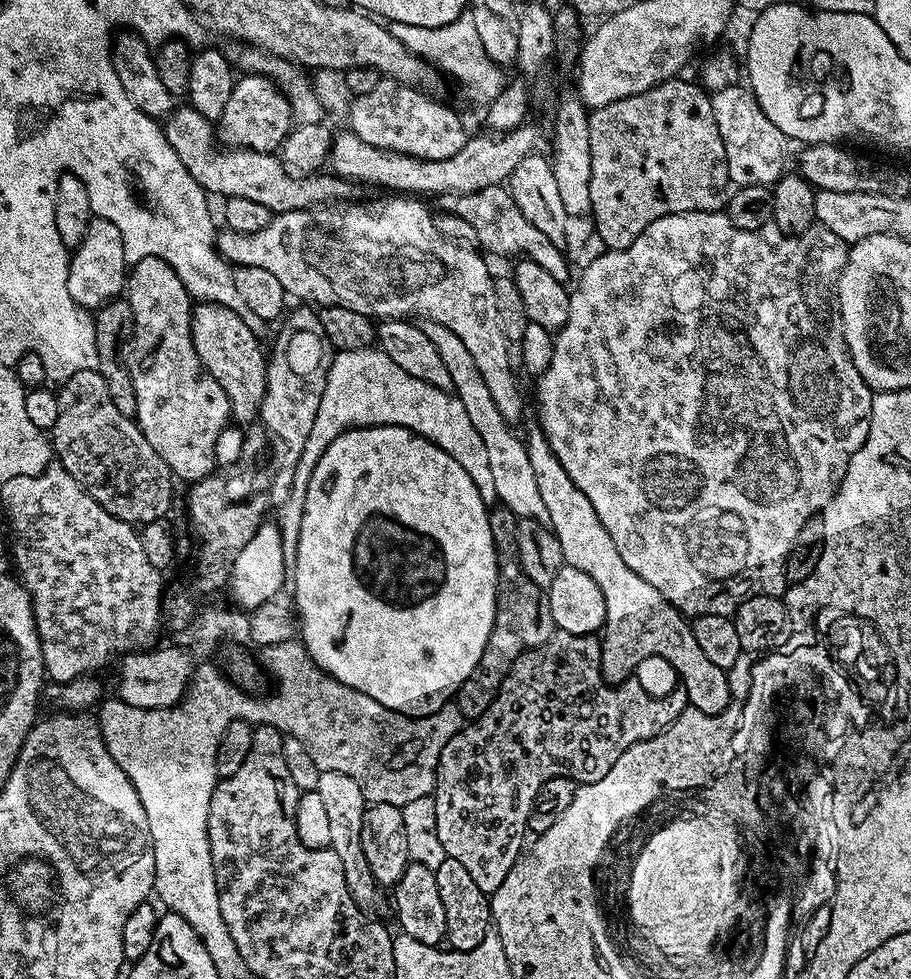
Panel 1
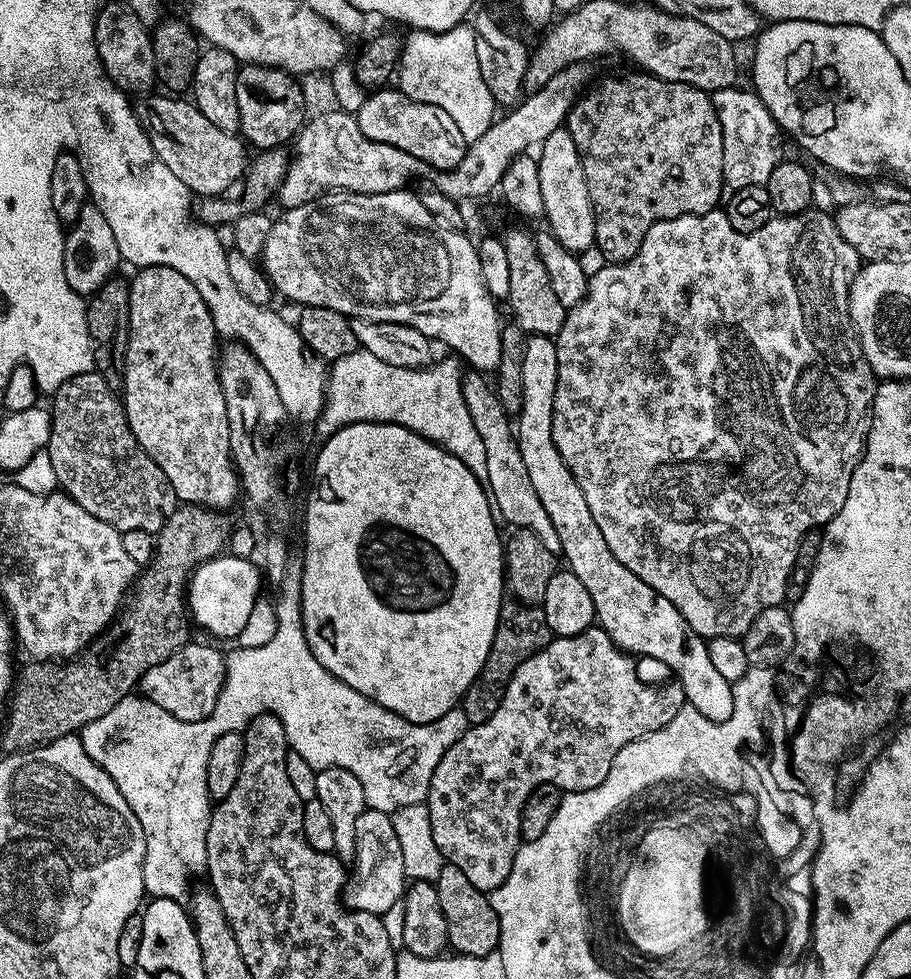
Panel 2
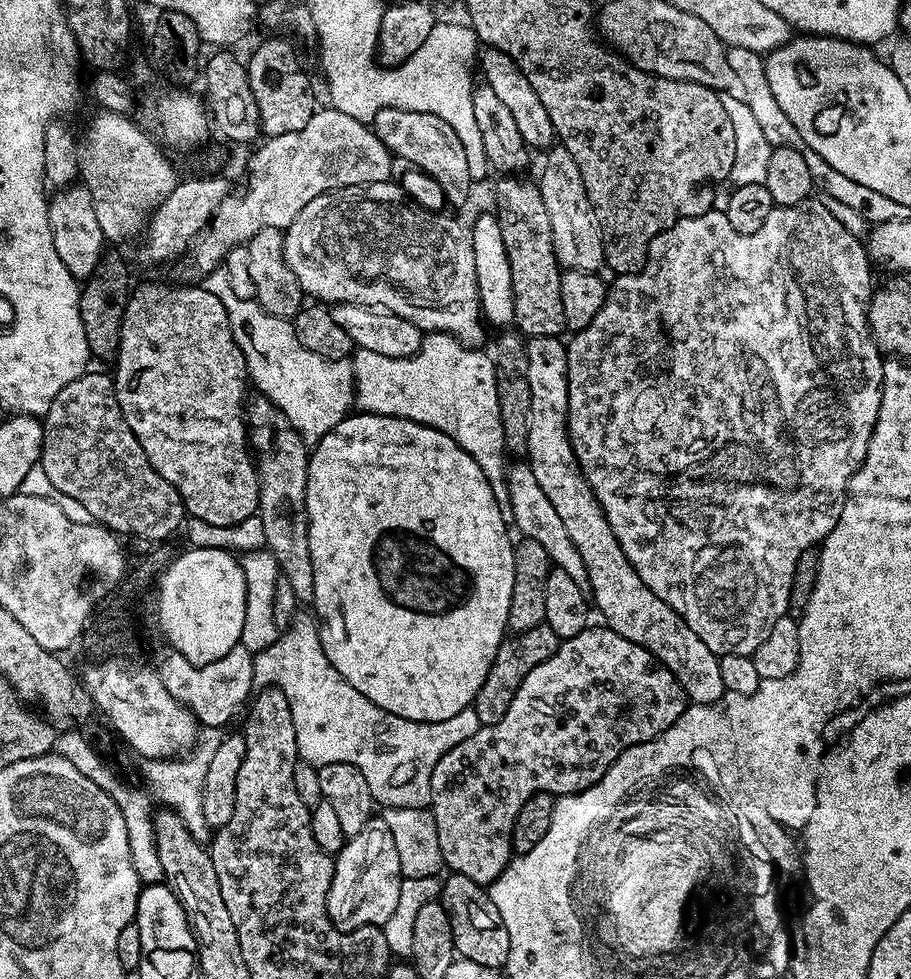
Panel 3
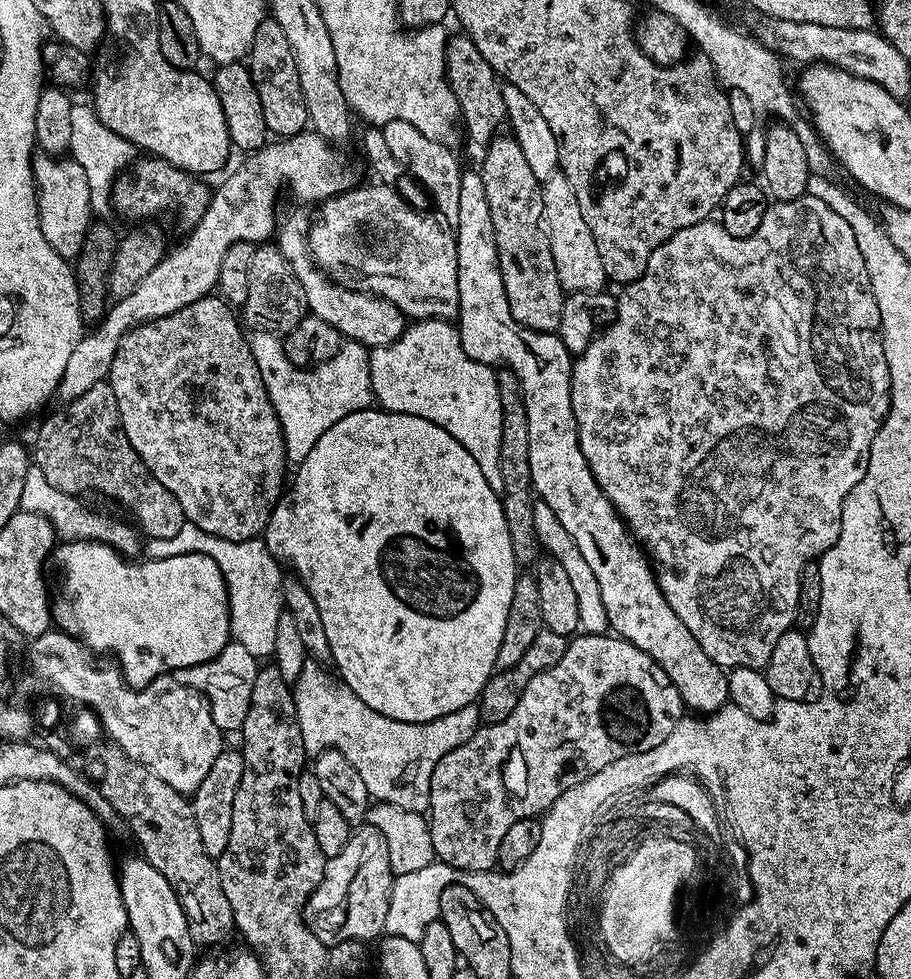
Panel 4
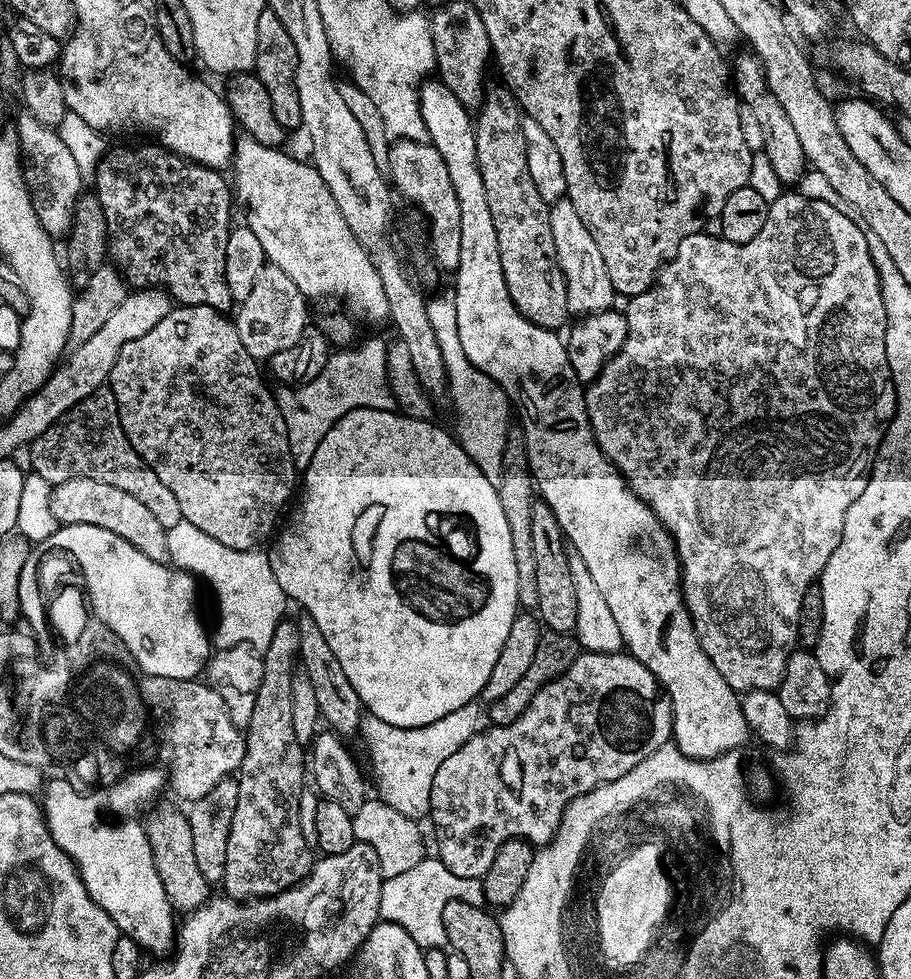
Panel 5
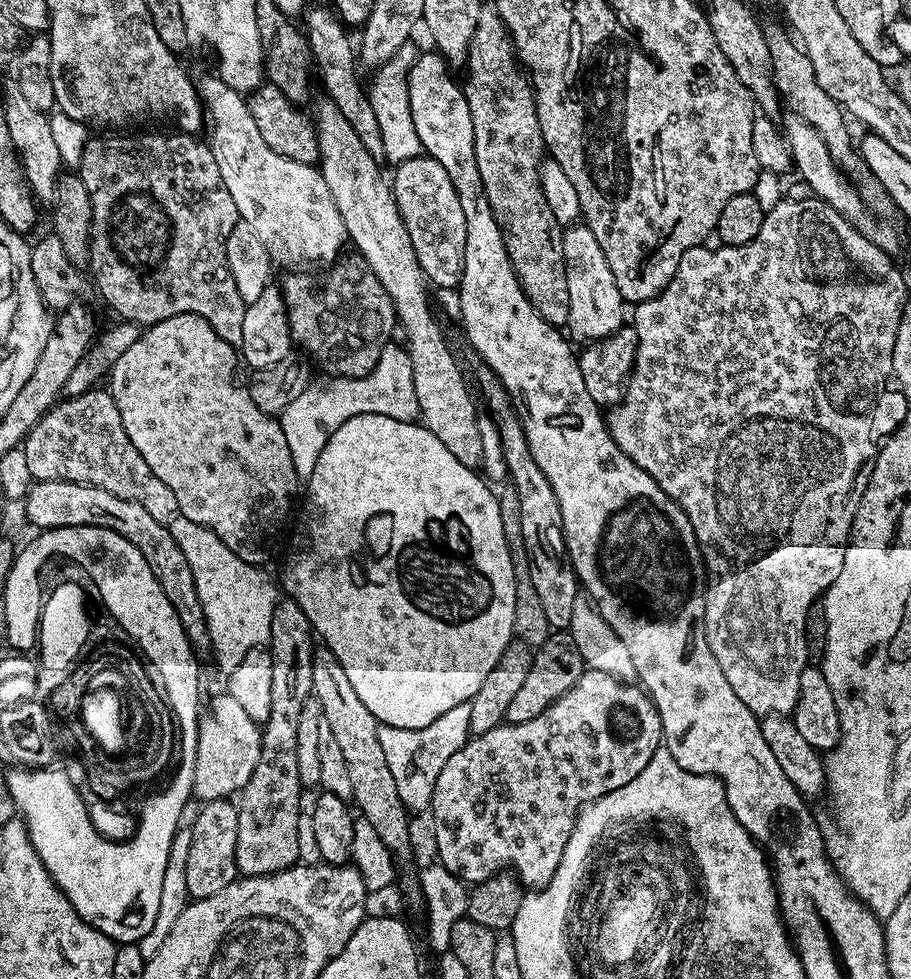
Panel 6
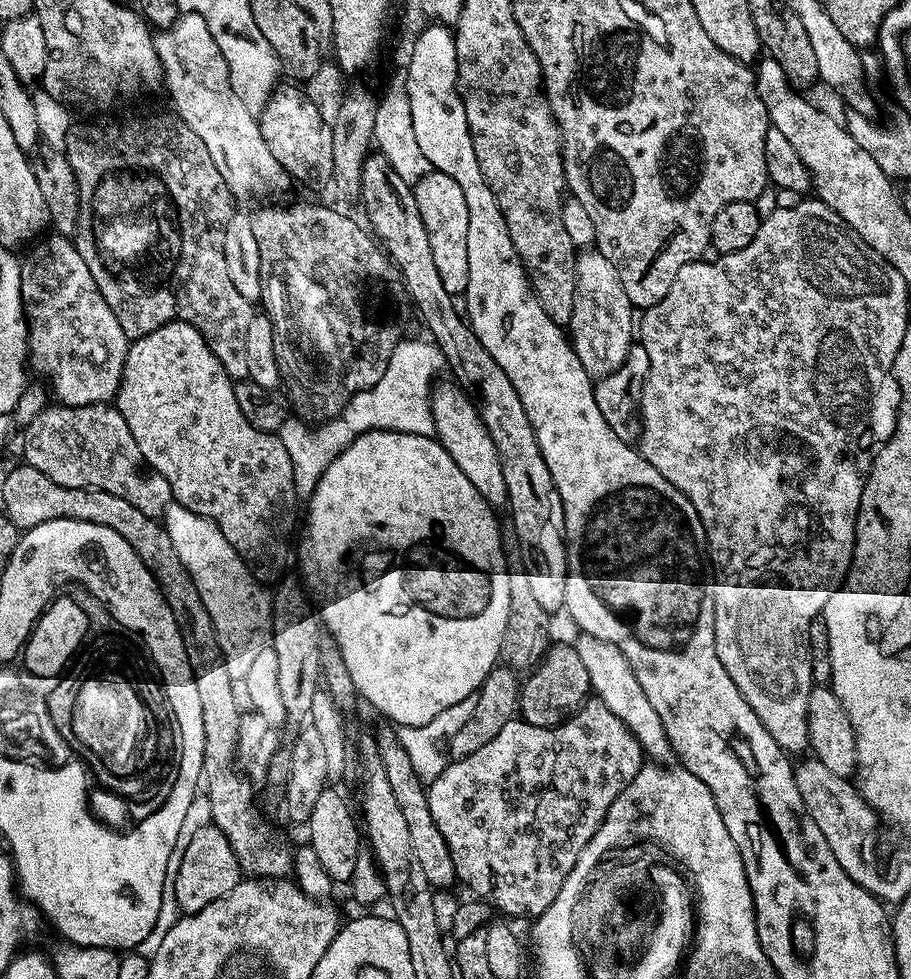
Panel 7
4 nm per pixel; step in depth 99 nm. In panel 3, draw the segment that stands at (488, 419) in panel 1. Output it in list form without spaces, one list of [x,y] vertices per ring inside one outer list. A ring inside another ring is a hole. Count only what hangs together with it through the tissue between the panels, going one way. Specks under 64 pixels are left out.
[[[527,462],[512,463],[509,463],[506,468],[508,482],[506,507],[512,512],[511,523],[515,531],[517,528],[521,532],[519,534],[521,537],[540,543],[546,549],[548,557],[552,559],[553,565],[566,570],[566,574],[570,574],[570,578],[578,582],[578,590],[586,594],[591,593],[592,587],[586,574],[586,564],[582,562],[582,554],[578,554],[578,546],[574,546],[574,541],[571,540],[570,533],[566,531],[566,526],[562,526],[562,518],[558,518],[558,513],[554,511],[550,498],[542,494],[542,486],[538,486],[538,481],[534,478],[534,470]]]

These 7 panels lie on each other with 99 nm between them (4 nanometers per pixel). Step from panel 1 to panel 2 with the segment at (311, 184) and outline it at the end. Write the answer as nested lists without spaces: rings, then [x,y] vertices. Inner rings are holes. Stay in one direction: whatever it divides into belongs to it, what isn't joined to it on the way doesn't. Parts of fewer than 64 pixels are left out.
[[[176,94],[156,95],[141,95],[134,107],[136,117],[163,165],[169,167],[197,197],[220,196],[231,191],[245,175],[247,147],[243,139],[214,126],[214,122],[210,122],[191,99]]]

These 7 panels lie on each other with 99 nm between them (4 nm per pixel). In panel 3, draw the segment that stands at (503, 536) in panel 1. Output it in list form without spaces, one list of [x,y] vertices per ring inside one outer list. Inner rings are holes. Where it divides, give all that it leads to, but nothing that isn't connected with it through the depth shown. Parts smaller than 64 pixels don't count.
[[[543,623],[525,632],[509,635],[500,643],[494,654],[494,662],[470,705],[478,714],[480,725],[496,724],[500,721],[502,714],[510,710],[510,702],[514,702],[514,694],[518,694],[518,686],[522,686],[522,678],[526,678],[526,674],[530,674],[534,666],[542,666],[542,662],[546,662],[546,658],[550,658],[550,654],[558,650],[560,642],[560,636],[554,634],[554,630],[550,630],[548,624]]]

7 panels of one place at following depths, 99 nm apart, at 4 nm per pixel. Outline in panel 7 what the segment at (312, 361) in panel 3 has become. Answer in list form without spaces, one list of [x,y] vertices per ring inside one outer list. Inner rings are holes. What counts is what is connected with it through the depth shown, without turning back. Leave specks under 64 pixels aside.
[[[427,339],[424,340],[401,340],[394,354],[390,354],[386,374],[382,374],[380,381],[370,390],[355,392],[338,416],[323,421],[319,426],[309,426],[300,418],[288,418],[281,425],[278,435],[282,446],[286,446],[286,454],[290,454],[290,462],[294,466],[297,497],[311,496],[326,466],[330,466],[333,458],[362,434],[374,430],[390,430],[435,437],[432,390],[434,381],[441,375],[440,368],[442,372],[445,363],[444,355],[436,349],[436,345]]]

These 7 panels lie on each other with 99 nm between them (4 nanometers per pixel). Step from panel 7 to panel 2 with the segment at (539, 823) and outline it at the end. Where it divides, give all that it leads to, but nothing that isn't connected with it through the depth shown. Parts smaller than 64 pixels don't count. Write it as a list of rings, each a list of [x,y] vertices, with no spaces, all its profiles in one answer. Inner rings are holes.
[[[599,626],[587,628],[585,632],[577,636],[555,637],[545,648],[538,650],[538,654],[526,658],[526,662],[522,662],[522,666],[518,666],[518,670],[514,670],[514,678],[510,678],[498,710],[494,710],[494,714],[490,714],[490,718],[486,722],[471,725],[464,736],[458,738],[458,742],[454,742],[454,746],[450,746],[450,750],[446,750],[446,754],[442,754],[442,762],[438,762],[438,766],[434,770],[434,778],[426,801],[430,810],[430,822],[434,826],[434,842],[438,842],[438,850],[442,850],[445,861],[458,866],[458,870],[462,870],[462,874],[466,874],[466,878],[470,878],[470,882],[474,882],[474,886],[478,886],[478,890],[491,894],[506,882],[506,878],[514,866],[516,851],[522,847],[520,839],[522,806],[528,795],[538,785],[557,784],[565,793],[587,794],[594,786],[598,786],[598,782],[602,782],[602,778],[606,778],[606,774],[610,774],[610,766],[614,762],[618,750],[622,750],[622,746],[666,726],[678,714],[678,710],[682,710],[685,706],[684,691],[680,684],[669,682],[669,684],[662,685],[661,688],[655,688],[654,685],[647,684],[640,677],[635,663],[637,664],[637,661],[623,648],[619,648],[610,638],[610,634],[606,634],[606,630]]]

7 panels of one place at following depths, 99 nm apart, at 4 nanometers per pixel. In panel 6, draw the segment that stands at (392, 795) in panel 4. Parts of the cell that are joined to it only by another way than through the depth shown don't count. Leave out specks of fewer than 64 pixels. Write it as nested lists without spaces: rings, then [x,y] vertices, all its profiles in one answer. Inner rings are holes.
[[[470,703],[454,706],[446,710],[442,718],[434,718],[430,726],[421,728],[399,728],[389,724],[380,724],[378,742],[386,753],[386,763],[390,765],[390,775],[398,785],[398,798],[408,807],[409,813],[427,813],[432,807],[434,782],[442,774],[442,766],[450,762],[453,754],[458,754],[470,739]]]

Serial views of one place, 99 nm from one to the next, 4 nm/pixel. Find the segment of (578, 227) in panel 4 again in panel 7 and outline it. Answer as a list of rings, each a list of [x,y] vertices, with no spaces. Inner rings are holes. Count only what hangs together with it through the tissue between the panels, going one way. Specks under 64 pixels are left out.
[[[580,250],[576,254],[576,297],[570,325],[572,348],[578,354],[578,362],[593,378],[609,376],[626,358],[634,343],[634,309],[622,282],[618,282],[618,270],[595,250]]]

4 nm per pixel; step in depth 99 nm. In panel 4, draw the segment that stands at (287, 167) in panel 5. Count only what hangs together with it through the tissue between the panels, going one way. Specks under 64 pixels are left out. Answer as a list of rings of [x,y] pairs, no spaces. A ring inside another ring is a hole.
[[[292,212],[285,220],[283,217],[278,224],[278,247],[282,250],[282,258],[290,262],[294,278],[302,282],[302,294],[308,303],[308,312],[325,322],[330,322],[330,326],[334,326],[334,330],[338,330],[345,341],[353,340],[369,350],[393,344],[404,333],[404,312],[398,310],[398,306],[394,306],[386,298],[373,296],[370,292],[356,292],[353,288],[347,288],[331,280],[312,259],[312,251],[308,248],[309,227],[310,216],[304,212]]]

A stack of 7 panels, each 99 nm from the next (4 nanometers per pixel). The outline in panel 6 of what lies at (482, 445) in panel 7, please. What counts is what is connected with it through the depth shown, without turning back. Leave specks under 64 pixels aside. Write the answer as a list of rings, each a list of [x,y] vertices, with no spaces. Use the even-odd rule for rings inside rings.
[[[321,99],[322,102],[314,111],[314,123],[318,134],[318,150],[320,158],[318,167],[322,178],[326,178],[326,186],[330,186],[330,194],[334,197],[334,206],[338,206],[338,214],[342,214],[342,222],[348,231],[348,238],[351,247],[374,270],[378,282],[390,294],[390,302],[394,302],[394,310],[398,321],[399,331],[404,331],[403,343],[408,350],[410,358],[410,370],[414,370],[414,394],[418,394],[419,419],[424,427],[462,462],[462,466],[479,469],[484,455],[482,454],[482,434],[480,433],[481,415],[476,414],[477,397],[466,379],[466,372],[460,369],[460,364],[456,361],[456,356],[452,353],[452,348],[444,338],[435,316],[432,314],[432,306],[428,302],[428,291],[430,285],[428,279],[424,277],[422,266],[414,254],[414,246],[410,242],[410,234],[406,234],[406,226],[402,222],[402,214],[396,205],[396,199],[392,193],[389,181],[380,177],[381,165],[376,164],[374,158],[370,156],[366,147],[362,144],[362,139],[354,132],[354,127],[346,120],[345,114],[340,114],[338,106],[330,99]]]

